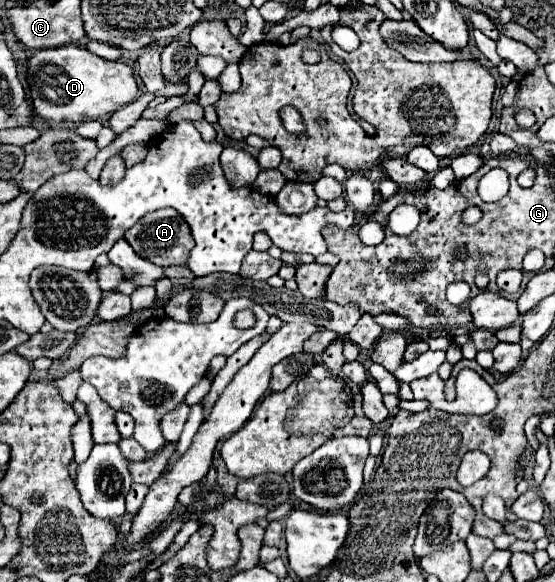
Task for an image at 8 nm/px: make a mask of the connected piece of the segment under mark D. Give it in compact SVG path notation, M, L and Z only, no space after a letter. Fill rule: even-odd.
M78 44L38 50L28 58L28 88L38 116L54 122L86 122L114 114L138 96L134 72L124 62L104 60Z

